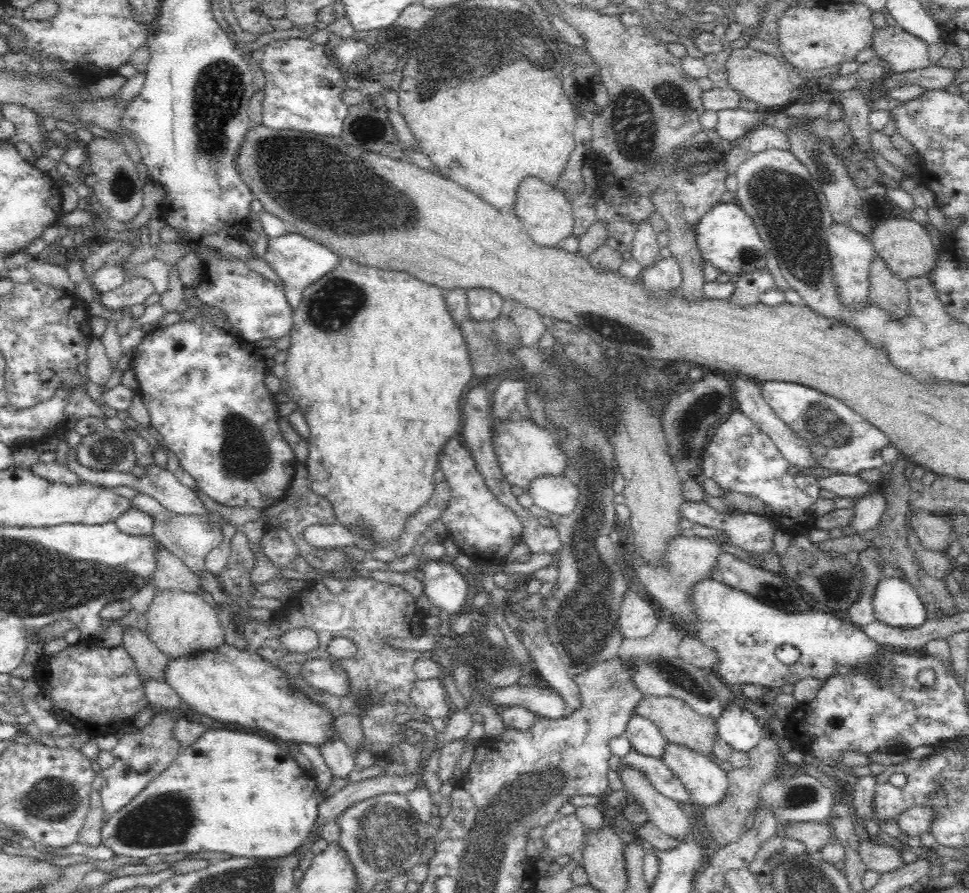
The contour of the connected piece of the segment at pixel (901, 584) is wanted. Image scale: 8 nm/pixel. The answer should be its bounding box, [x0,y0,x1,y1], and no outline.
[872,576,926,628]

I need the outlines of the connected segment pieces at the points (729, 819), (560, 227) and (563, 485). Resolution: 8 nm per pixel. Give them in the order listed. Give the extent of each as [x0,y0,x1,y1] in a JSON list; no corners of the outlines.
[[700,729,783,846],[512,177,575,247],[528,477,582,516]]

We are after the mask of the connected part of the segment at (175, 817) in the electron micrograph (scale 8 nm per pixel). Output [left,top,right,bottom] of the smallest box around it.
[100,728,318,860]

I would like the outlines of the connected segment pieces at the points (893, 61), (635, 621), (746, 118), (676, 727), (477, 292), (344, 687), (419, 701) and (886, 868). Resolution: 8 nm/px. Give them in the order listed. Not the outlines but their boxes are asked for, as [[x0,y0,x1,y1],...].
[[872,23,930,73],[618,592,661,636],[715,106,769,143],[634,696,718,755],[466,288,503,322],[303,658,348,696],[411,676,455,721],[857,838,904,874]]

